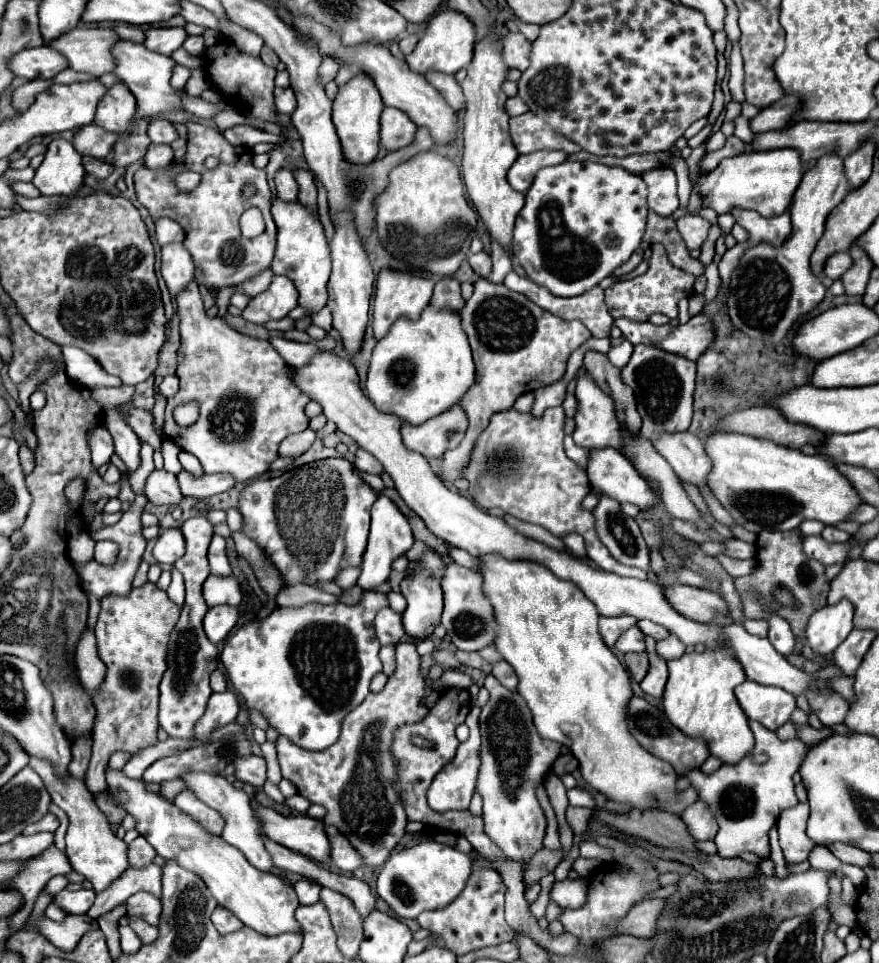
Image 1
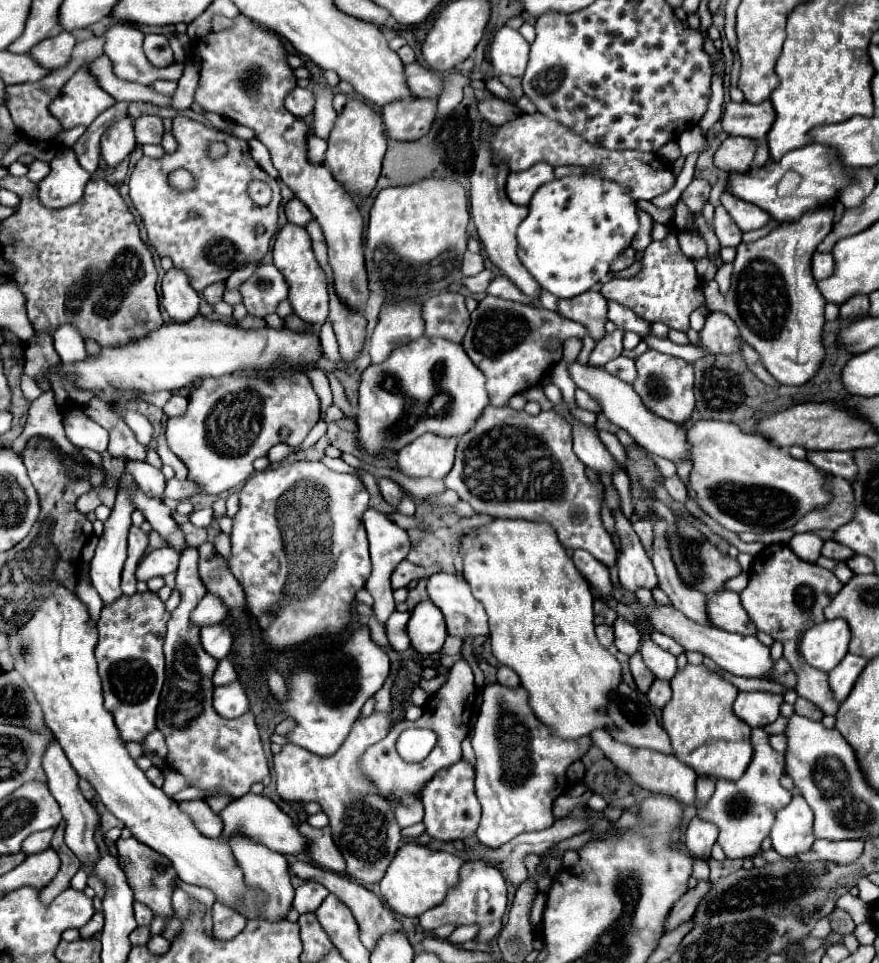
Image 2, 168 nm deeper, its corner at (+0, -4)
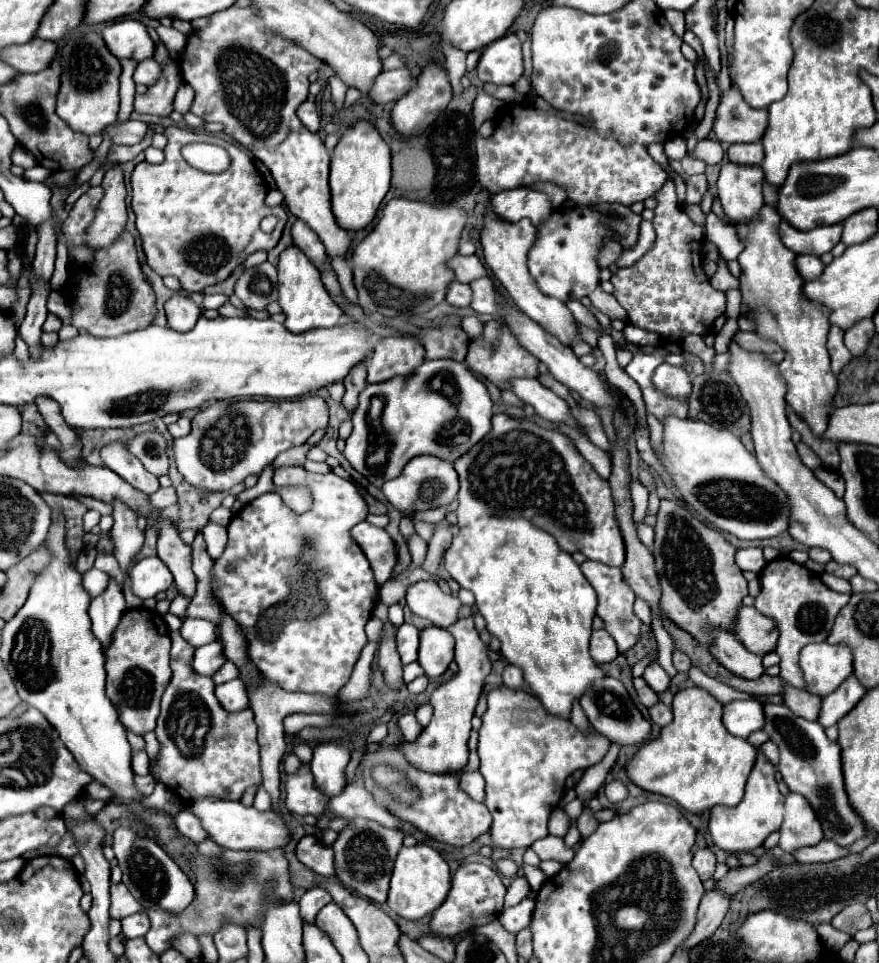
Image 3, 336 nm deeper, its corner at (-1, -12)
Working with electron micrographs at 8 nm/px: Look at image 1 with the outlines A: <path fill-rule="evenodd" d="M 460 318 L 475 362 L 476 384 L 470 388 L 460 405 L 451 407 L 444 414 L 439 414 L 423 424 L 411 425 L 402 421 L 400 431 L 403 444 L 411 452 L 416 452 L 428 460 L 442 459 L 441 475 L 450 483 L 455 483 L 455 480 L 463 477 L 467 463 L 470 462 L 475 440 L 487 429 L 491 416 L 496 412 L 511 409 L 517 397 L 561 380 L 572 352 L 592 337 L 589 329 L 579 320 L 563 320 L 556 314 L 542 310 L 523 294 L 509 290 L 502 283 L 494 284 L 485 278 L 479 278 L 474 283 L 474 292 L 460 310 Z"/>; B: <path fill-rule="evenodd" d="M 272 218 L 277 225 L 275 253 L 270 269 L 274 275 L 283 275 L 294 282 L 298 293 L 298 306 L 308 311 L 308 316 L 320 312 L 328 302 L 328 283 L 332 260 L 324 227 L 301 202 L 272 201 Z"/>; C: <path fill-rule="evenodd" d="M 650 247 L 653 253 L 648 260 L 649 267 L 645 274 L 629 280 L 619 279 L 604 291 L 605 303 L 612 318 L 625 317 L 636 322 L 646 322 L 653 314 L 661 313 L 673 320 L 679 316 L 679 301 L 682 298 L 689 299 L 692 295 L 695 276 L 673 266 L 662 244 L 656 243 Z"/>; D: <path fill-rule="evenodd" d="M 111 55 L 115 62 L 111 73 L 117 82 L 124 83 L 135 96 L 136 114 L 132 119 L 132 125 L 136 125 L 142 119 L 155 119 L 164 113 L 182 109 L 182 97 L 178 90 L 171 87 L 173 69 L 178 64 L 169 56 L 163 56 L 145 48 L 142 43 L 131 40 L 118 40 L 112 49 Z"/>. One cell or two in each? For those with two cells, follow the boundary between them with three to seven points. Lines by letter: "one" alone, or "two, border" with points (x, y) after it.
A: two, border (460, 404), (465, 411), (467, 427), (459, 443), (442, 458)
B: one
C: one
D: one

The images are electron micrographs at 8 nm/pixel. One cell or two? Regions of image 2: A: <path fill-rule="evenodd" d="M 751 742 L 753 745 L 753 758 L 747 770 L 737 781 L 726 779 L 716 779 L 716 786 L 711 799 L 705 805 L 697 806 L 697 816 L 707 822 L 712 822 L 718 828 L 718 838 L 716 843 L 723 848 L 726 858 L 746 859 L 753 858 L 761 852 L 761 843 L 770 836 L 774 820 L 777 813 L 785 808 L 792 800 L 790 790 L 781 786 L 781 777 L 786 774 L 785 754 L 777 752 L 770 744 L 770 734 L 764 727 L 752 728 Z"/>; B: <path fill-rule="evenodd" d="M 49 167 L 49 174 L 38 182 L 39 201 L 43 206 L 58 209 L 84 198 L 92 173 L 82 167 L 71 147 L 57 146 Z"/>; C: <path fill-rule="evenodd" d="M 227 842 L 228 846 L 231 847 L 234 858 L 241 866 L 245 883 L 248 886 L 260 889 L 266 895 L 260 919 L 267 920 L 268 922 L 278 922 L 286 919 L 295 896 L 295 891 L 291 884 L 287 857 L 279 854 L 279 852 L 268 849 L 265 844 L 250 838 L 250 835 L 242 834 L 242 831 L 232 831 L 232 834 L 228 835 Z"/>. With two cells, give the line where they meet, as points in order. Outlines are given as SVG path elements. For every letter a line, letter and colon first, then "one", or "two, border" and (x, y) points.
A: one
B: one
C: one

